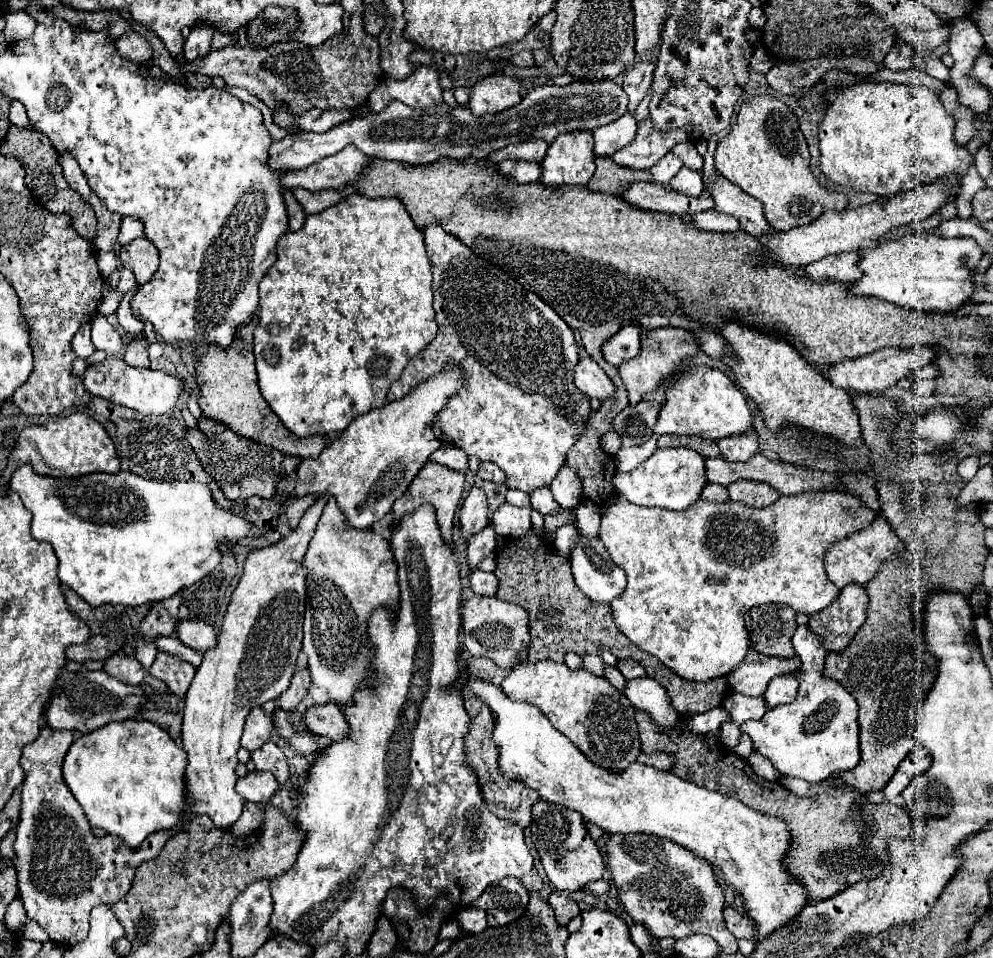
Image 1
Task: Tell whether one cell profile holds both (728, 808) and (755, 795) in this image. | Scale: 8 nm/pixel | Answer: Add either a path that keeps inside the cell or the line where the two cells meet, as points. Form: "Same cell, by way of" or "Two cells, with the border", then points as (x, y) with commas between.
Two cells, with the border (709, 789), (714, 789), (714, 791), (719, 792), (723, 796), (739, 800), (739, 802), (746, 804), (749, 808), (761, 812), (761, 814), (774, 816)

